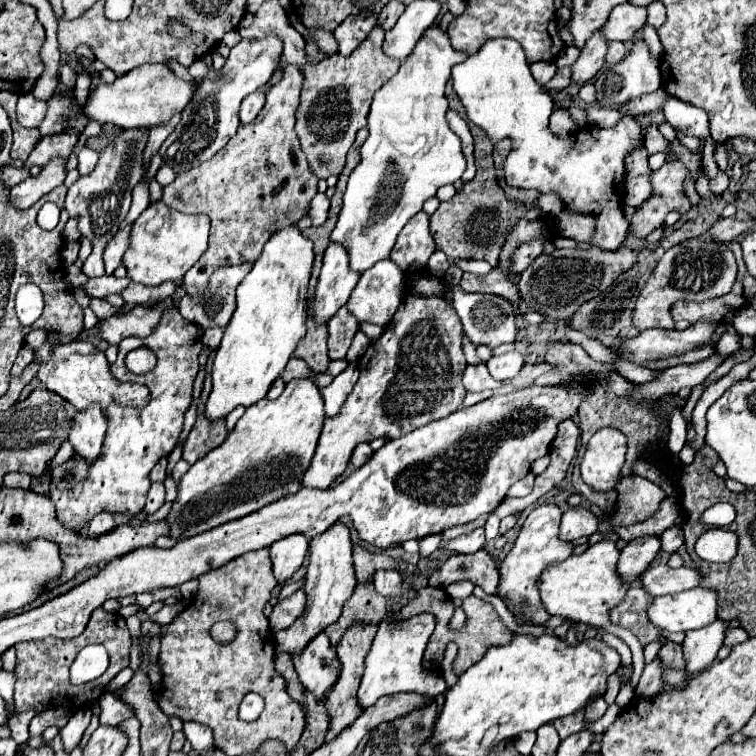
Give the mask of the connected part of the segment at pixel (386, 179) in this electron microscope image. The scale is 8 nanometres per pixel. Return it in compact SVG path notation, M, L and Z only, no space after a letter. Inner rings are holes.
M432 24L424 36L420 38L416 50L412 56L408 56L398 74L392 76L380 92L374 94L374 102L368 114L368 130L370 136L360 148L360 164L352 170L346 192L344 192L344 206L338 216L338 224L332 230L332 242L340 242L350 256L350 266L356 272L364 272L372 268L376 262L388 258L396 236L404 228L404 224L422 210L424 200L432 198L436 190L444 184L452 184L460 180L466 160L462 154L462 142L460 138L448 128L446 112L448 112L448 98L444 94L446 82L450 80L452 66L458 62L464 62L468 54L464 50L456 50L450 42L450 36L446 30L442 30L436 24Z

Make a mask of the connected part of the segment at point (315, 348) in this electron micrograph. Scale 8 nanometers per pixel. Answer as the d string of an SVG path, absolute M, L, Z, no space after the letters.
M308 316L306 320L308 326L308 334L298 342L294 356L306 360L306 364L314 370L314 372L324 372L330 358L328 358L328 348L326 348L326 338L328 338L328 330L324 324L318 324L314 318Z

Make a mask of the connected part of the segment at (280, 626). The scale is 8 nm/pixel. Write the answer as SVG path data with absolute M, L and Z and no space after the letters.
M304 588L296 590L290 598L278 602L272 610L272 616L270 616L270 628L272 632L278 632L278 630L286 630L292 626L292 622L296 622L298 618L302 618L306 610L306 594L304 594Z

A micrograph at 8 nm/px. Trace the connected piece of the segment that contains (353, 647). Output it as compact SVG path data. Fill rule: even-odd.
M352 626L352 630L348 630L348 634L344 634L344 638L340 640L338 658L342 662L342 670L340 670L338 682L332 686L332 690L328 692L328 698L326 698L328 712L330 712L330 718L332 718L332 726L326 734L326 740L332 740L334 736L338 736L346 726L350 726L362 714L362 710L358 706L356 692L358 692L358 686L360 686L362 670L364 670L364 656L370 650L374 634L376 634L376 626Z

